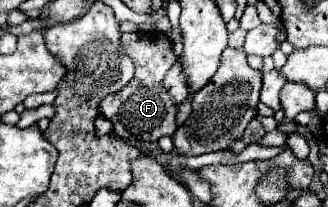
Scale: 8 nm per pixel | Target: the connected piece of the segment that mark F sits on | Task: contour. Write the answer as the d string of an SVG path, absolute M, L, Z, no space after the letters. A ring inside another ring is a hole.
M131 32L121 36L121 44L135 62L135 76L121 92L101 100L101 114L113 122L115 136L127 142L157 142L163 136L173 136L177 130L179 108L163 86L167 70L177 60L171 40L161 32Z

